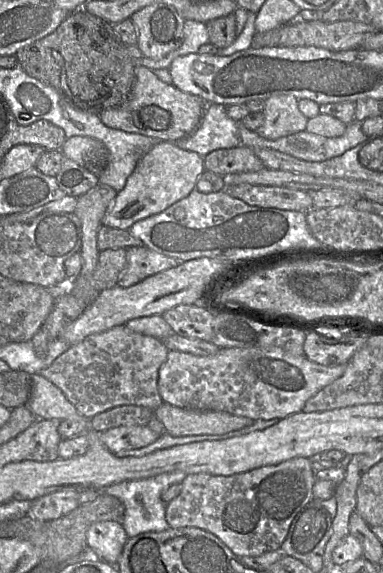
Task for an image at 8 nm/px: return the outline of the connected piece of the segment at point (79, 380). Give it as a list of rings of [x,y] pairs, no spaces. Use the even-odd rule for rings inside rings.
[[[126,324],[118,325],[68,346],[38,374],[59,387],[86,418],[123,405],[155,410],[163,404],[158,391],[158,376],[168,351],[162,340],[133,332]]]

